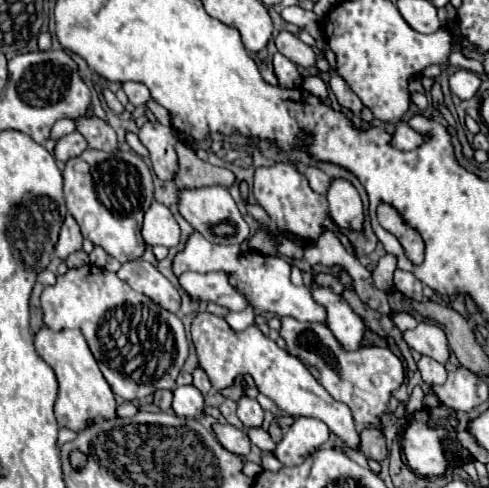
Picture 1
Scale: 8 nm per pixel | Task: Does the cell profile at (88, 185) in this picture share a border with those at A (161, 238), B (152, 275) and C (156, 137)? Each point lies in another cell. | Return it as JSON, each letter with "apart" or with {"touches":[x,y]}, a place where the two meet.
{"A":{"touches":[142,224]},"B":{"touches":[130,260]},"C":{"touches":[150,167]}}

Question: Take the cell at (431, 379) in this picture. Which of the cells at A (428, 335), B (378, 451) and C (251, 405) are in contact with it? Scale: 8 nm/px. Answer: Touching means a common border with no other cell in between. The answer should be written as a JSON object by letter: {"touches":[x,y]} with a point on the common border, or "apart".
{"A":{"touches":[433,358]},"B":"apart","C":"apart"}

